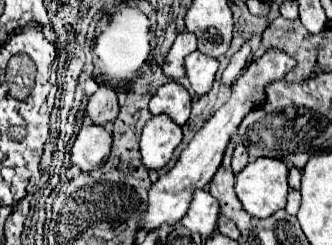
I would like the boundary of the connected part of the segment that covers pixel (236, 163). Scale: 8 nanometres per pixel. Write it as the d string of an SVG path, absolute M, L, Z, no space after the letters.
M238 144L238 146L236 146L236 150L234 150L232 168L234 168L234 172L238 174L246 164L248 164L248 150L246 150L246 146L244 146L244 144Z

